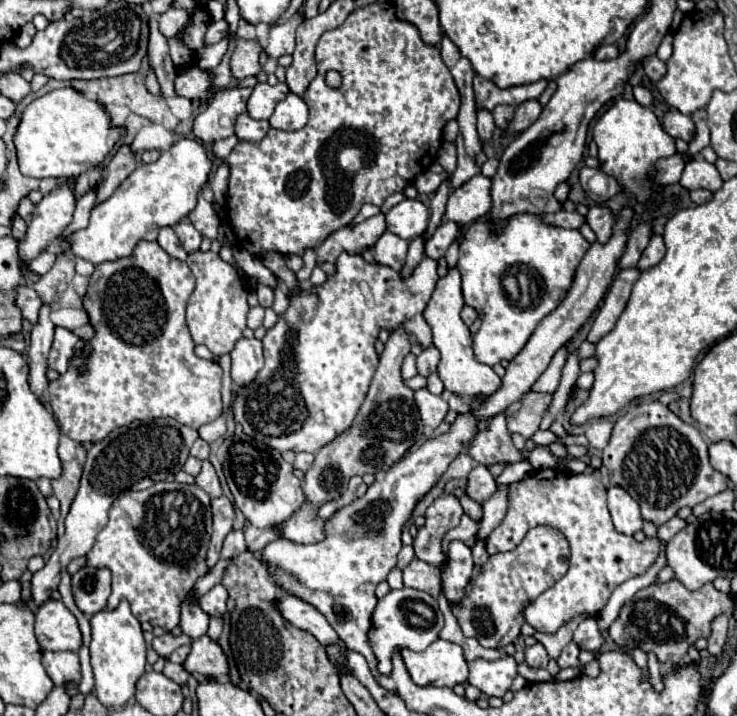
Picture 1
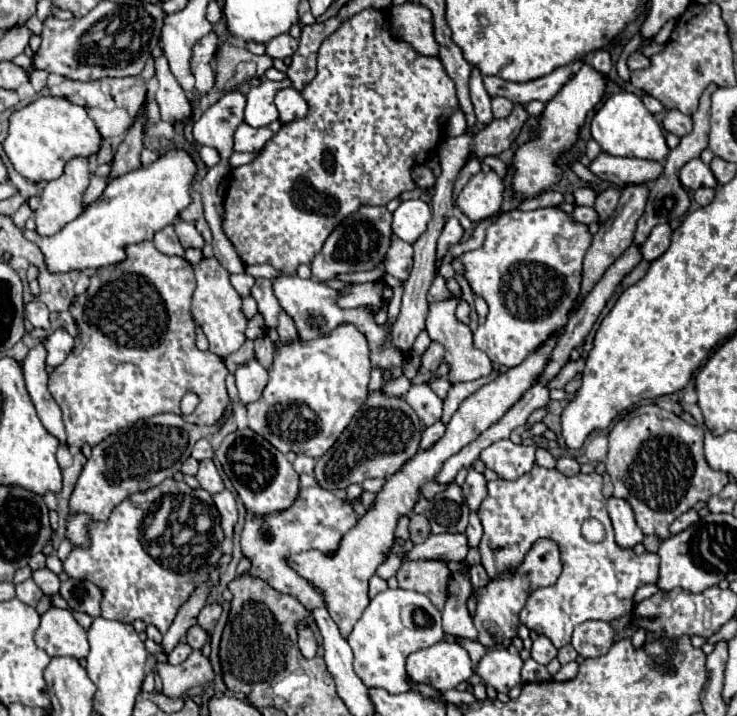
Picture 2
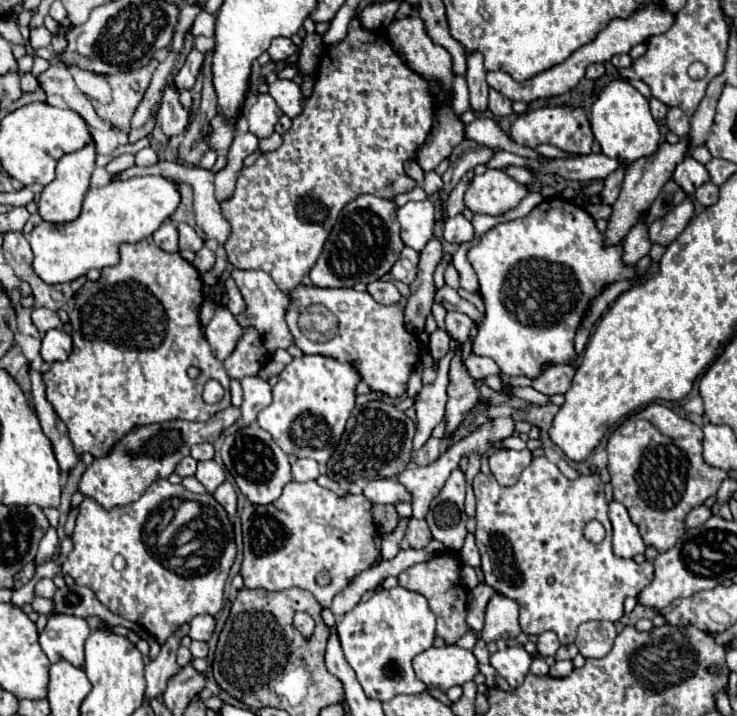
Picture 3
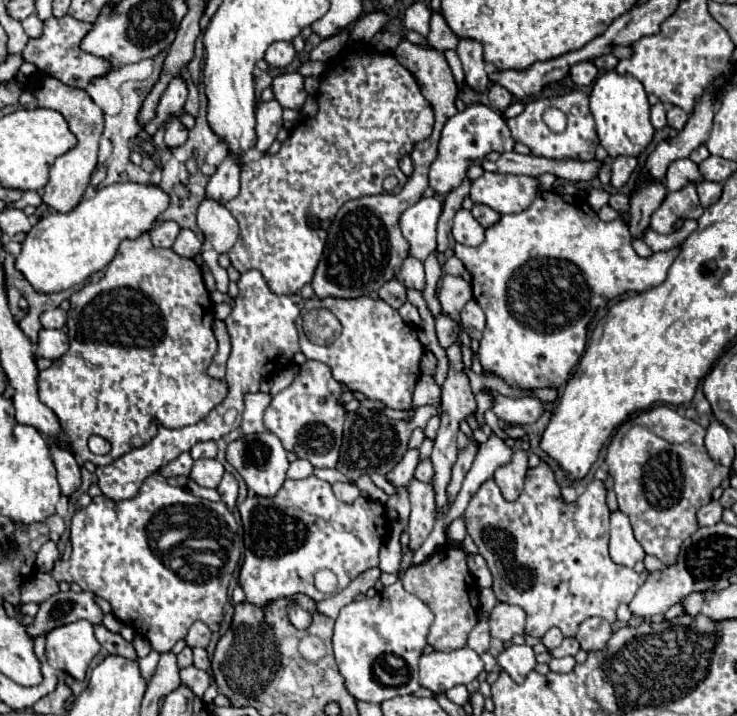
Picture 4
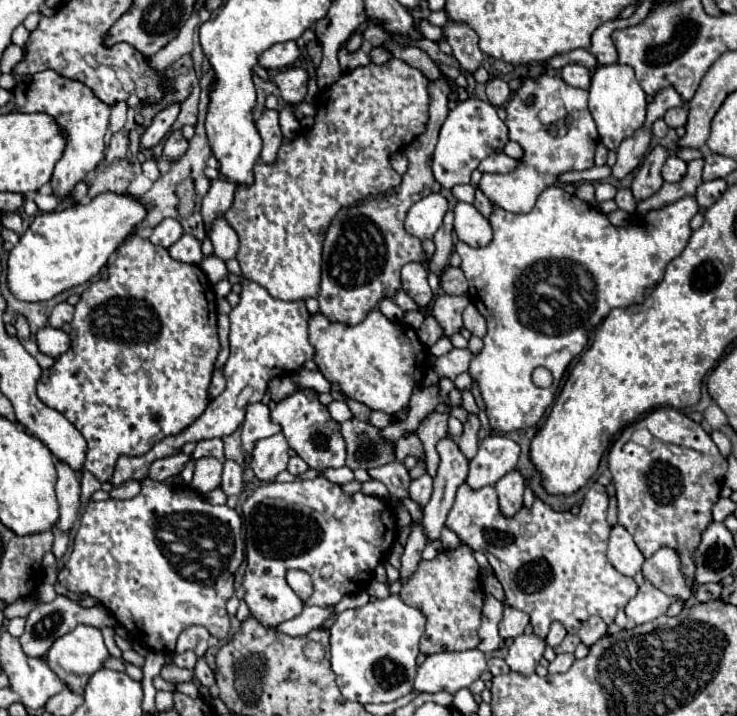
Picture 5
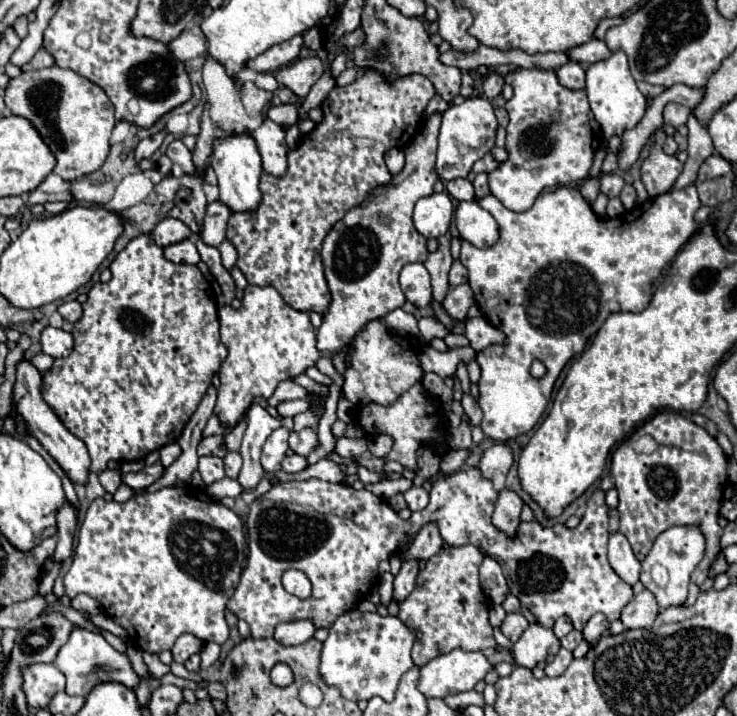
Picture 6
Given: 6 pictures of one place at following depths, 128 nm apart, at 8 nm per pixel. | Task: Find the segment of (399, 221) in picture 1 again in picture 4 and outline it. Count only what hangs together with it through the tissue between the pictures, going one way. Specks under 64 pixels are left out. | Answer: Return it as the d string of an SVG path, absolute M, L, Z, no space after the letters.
M420 198L400 218L402 234L410 242L410 254L420 262L436 250L436 222L440 212L442 204L436 198Z

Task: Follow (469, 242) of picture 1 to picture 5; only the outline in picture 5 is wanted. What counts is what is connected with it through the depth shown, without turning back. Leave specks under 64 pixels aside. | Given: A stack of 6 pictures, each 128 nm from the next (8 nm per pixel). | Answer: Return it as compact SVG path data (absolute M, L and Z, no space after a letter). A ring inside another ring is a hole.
M550 186L538 196L536 206L528 214L514 214L494 206L494 212L490 214L494 238L488 246L472 248L464 242L456 244L456 252L462 258L460 268L470 282L470 302L488 322L484 348L472 358L470 376L480 384L486 416L494 432L516 432L538 424L546 408L554 402L564 370L588 344L588 334L612 308L642 304L646 288L652 288L662 280L668 262L684 250L684 244L688 244L688 236L692 234L690 220L698 208L694 196L684 196L658 210L650 210L646 216L632 218L636 222L630 222L628 226L616 228L598 208L568 194L560 186ZM538 366L544 366L554 374L554 384L550 388L534 386L530 374Z

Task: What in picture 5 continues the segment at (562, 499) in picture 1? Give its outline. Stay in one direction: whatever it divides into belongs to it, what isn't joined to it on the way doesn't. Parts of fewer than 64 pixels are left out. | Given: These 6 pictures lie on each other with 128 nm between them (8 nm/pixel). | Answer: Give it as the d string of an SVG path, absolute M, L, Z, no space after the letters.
M464 482L448 512L446 528L450 528L462 544L498 560L502 570L500 580L514 596L508 604L530 616L536 636L546 636L554 620L562 622L570 634L576 634L590 616L600 616L606 624L612 624L616 612L638 592L636 582L620 574L608 562L608 504L606 488L596 482L586 493L578 516L554 512L536 498L532 510L524 508L514 518L504 518L498 508L494 486L472 490Z

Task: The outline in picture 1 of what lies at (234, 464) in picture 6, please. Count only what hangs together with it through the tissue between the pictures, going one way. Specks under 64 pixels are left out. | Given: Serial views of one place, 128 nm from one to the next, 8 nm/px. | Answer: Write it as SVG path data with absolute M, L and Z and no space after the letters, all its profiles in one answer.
M226 496L214 498L212 500L212 514L214 514L214 532L210 540L210 550L208 550L208 566L212 568L220 556L222 542L226 534L232 530L232 522L236 518L234 503L230 502Z

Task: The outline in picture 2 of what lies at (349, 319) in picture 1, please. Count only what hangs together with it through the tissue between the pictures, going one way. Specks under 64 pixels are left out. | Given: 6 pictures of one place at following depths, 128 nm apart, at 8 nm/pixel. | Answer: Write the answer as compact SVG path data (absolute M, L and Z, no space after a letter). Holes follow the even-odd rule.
M436 276L432 282L432 288L428 292L428 300L440 302L440 300L448 300L448 298L452 298L452 292L446 288L446 280L442 276ZM366 282L366 284L352 284L342 290L338 304L342 308L356 308L368 304L372 308L382 308L382 286L384 282ZM352 324L312 342L282 344L276 350L264 396L248 406L248 426L284 454L302 452L310 458L320 458L366 402L370 372L368 342Z

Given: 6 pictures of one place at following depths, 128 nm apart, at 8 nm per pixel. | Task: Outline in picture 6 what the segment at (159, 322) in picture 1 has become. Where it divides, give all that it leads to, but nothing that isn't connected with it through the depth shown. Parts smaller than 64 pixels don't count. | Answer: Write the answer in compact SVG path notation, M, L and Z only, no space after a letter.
M144 234L130 240L112 260L110 272L112 278L106 284L94 284L88 292L84 316L74 324L72 332L74 352L68 358L56 358L42 378L46 404L86 444L94 474L106 470L110 460L144 460L150 452L176 442L228 354L220 342L216 296L212 296L210 282L196 266L166 260L152 236Z

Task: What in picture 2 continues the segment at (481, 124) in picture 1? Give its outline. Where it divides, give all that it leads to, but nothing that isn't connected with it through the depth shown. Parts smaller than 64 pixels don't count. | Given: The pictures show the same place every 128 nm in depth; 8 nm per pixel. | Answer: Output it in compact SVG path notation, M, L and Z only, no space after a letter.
M474 66L470 74L470 98L474 104L474 112L480 124L490 124L492 122L492 112L490 112L490 96L482 84L482 74Z

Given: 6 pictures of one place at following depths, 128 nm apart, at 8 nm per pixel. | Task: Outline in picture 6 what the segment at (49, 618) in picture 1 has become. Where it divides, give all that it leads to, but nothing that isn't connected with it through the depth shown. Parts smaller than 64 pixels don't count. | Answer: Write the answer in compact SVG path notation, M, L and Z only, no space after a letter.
M84 628L72 630L68 642L60 648L54 666L66 676L66 694L78 694L78 696L88 696L88 692L104 682L118 682L124 684L132 690L136 690L140 676L132 670L130 658L126 652L114 650L98 632L90 632Z

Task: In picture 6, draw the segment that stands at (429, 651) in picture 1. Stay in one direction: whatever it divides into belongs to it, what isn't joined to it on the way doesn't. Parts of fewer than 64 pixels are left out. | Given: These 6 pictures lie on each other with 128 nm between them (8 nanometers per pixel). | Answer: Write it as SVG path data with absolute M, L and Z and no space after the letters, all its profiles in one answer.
M458 648L424 664L418 688L426 698L446 698L448 694L472 690L488 670L492 670L492 664L482 652Z

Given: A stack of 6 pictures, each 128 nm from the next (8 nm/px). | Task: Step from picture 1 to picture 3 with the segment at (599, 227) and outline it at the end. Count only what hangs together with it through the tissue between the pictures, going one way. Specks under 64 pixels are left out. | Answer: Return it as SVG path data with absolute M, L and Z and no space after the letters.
M620 162L618 170L614 170L614 172L604 180L604 188L602 188L602 192L600 192L600 202L602 202L602 204L610 204L610 206L612 206L612 204L616 202L628 166L630 166L628 162Z

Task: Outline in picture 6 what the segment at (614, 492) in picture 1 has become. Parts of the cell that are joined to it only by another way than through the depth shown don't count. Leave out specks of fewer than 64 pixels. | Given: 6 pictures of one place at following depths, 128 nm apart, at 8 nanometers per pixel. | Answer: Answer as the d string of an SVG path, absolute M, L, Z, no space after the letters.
M616 532L610 536L610 544L608 544L608 562L612 566L612 570L630 586L634 586L638 582L638 574L640 574L640 562L636 560L628 540L624 534Z

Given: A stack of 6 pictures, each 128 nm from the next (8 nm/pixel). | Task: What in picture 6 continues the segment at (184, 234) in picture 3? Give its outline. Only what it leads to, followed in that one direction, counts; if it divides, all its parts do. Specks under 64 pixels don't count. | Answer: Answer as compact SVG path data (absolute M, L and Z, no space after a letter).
M188 238L188 240L182 240L178 244L172 244L172 246L166 246L164 248L164 256L170 260L170 262L184 262L184 264L198 264L200 262L200 254L194 246L194 242Z

